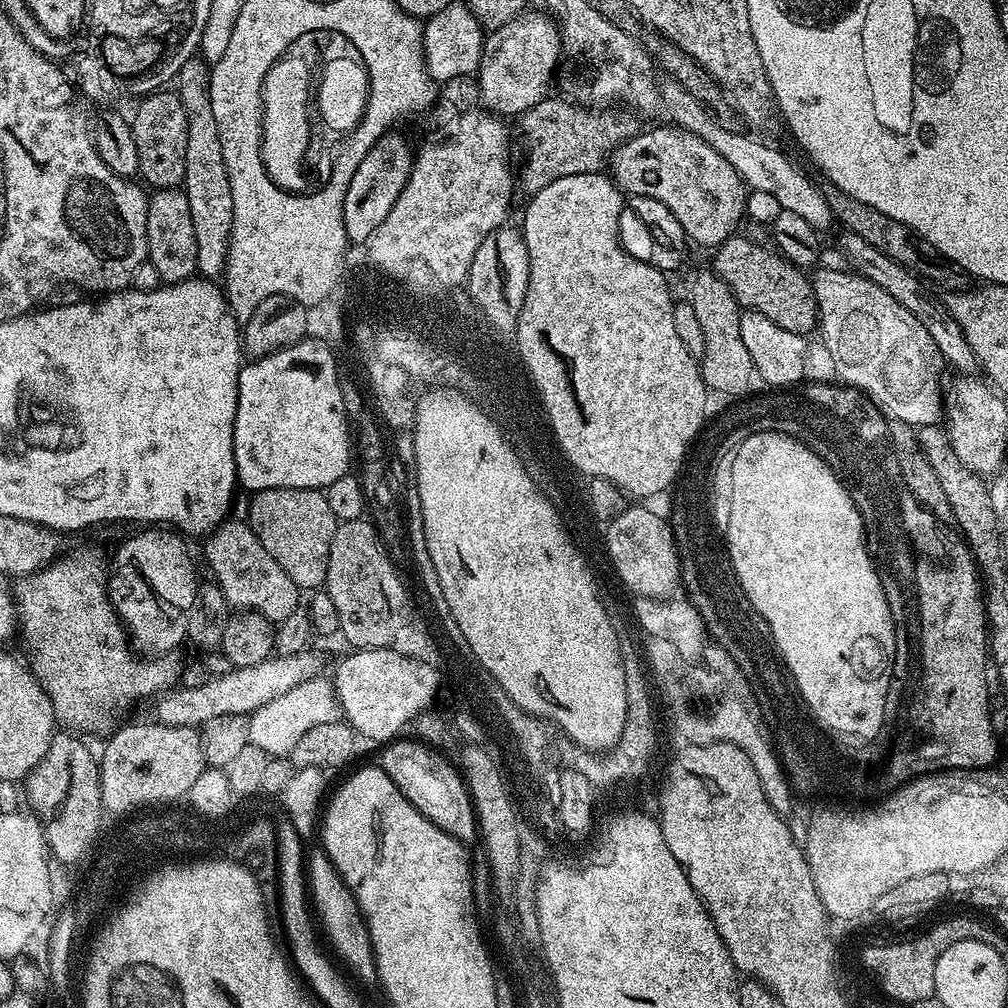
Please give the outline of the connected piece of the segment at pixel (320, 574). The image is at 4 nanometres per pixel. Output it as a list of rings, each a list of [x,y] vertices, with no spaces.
[[[268,488],[251,497],[252,505],[248,508],[246,523],[258,534],[258,542],[270,550],[270,558],[286,570],[289,578],[301,590],[320,590],[325,587],[324,579],[330,558],[330,542],[334,542],[337,518],[330,510],[330,502],[323,491],[315,488]]]

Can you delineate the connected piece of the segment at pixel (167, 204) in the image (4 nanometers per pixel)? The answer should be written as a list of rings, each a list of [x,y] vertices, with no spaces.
[[[176,188],[156,190],[148,196],[146,214],[146,238],[148,239],[147,263],[158,270],[164,284],[180,284],[197,275],[198,242],[194,238],[194,218],[190,218],[190,205],[185,193]]]

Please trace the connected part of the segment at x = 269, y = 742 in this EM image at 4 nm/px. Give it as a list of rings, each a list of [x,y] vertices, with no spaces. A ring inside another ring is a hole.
[[[319,674],[298,682],[294,690],[286,690],[279,698],[266,702],[256,712],[248,716],[248,739],[254,746],[268,752],[272,758],[291,757],[294,746],[302,739],[302,734],[314,730],[314,726],[326,726],[326,722],[341,719],[340,700],[336,696],[336,685]]]

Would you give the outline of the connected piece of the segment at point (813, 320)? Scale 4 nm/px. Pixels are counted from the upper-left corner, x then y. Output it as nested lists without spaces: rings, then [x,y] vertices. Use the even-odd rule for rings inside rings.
[[[740,234],[729,235],[725,240],[728,241],[715,249],[717,252],[714,271],[726,282],[741,309],[770,318],[770,322],[782,326],[782,330],[801,334],[811,333],[818,324],[811,279],[806,276],[804,278],[798,269],[785,264],[783,255],[778,254],[775,260],[764,260],[764,256],[744,256],[744,252],[756,252],[760,246],[752,240],[743,240]],[[756,264],[764,264],[764,268],[756,268]]]

